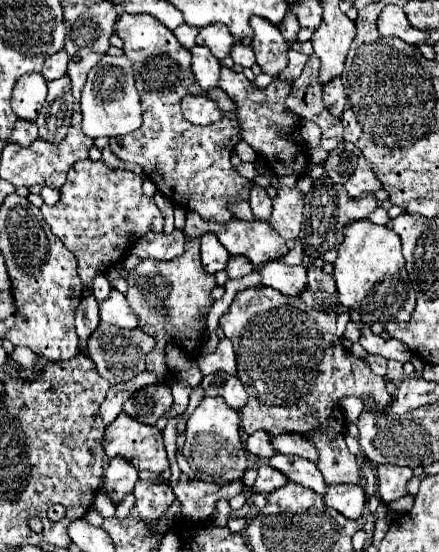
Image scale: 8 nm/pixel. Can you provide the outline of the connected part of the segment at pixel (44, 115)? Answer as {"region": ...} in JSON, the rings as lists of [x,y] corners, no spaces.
{"region":[[[69,75],[49,83],[49,93],[37,117],[39,136],[50,143],[59,143],[71,125],[73,95]]]}

